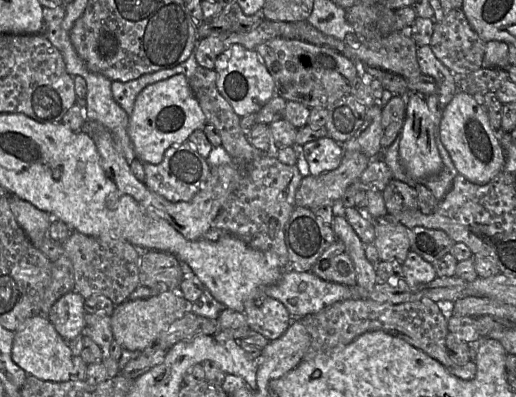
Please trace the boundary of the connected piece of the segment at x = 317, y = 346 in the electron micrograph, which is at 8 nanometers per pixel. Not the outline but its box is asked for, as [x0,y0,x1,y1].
[301,298,477,381]

